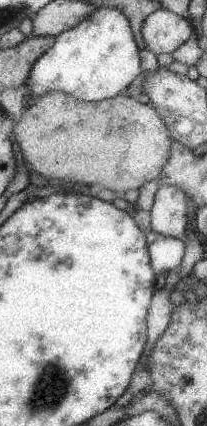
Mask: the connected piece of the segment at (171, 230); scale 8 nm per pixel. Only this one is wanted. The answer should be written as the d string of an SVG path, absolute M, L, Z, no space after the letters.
M163 184L151 208L152 230L167 237L183 239L186 228L188 195L178 185Z

